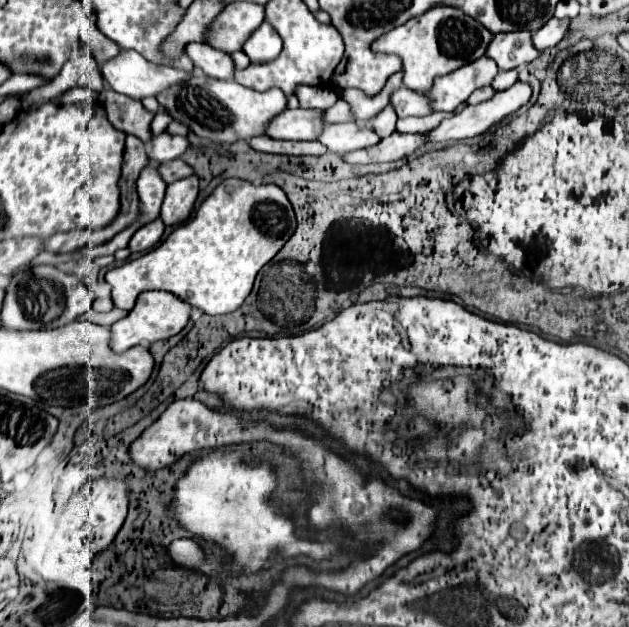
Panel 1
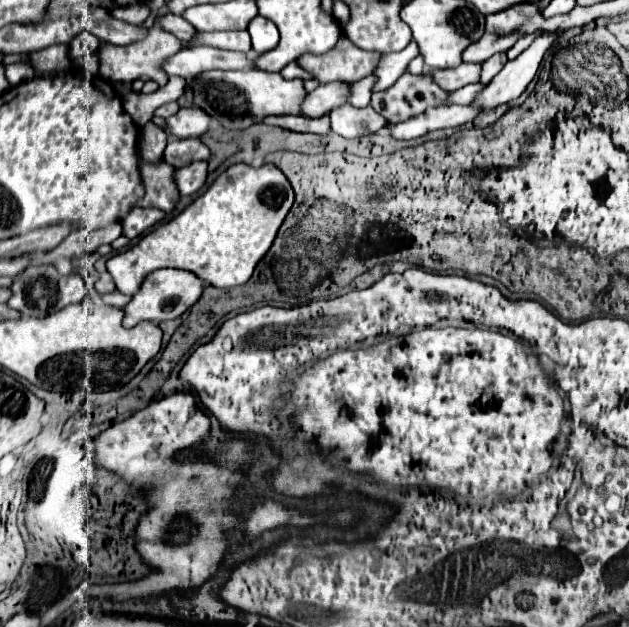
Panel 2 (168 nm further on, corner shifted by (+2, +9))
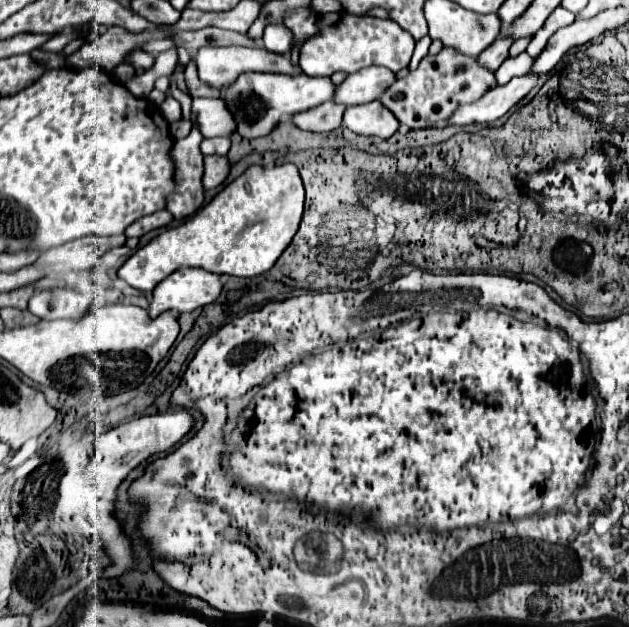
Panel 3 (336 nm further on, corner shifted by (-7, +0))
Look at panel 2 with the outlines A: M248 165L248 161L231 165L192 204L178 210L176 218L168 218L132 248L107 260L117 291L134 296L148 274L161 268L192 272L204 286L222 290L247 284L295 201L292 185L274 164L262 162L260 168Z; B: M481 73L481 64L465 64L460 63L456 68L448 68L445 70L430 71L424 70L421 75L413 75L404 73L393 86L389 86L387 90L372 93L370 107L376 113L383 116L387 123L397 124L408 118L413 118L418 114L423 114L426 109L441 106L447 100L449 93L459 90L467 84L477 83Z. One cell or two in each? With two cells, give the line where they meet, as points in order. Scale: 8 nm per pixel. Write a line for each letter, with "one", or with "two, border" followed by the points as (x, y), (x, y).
A: one
B: two, border (430, 72), (430, 78), (442, 90), (448, 93)

